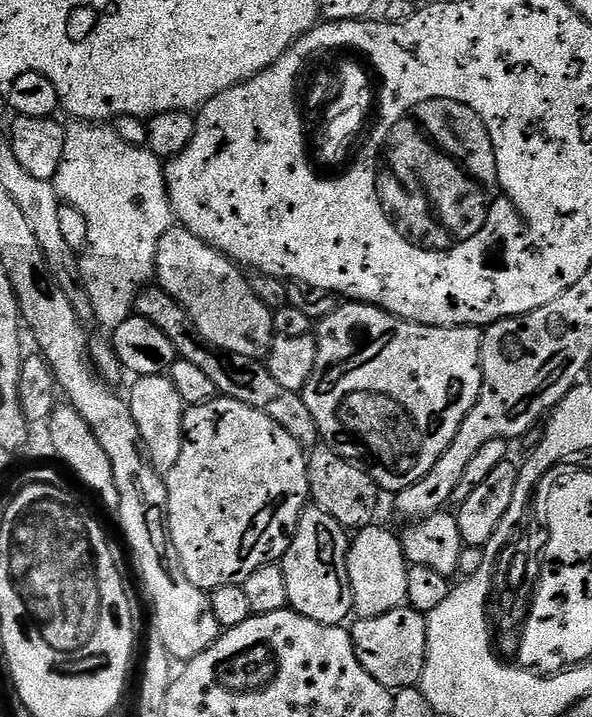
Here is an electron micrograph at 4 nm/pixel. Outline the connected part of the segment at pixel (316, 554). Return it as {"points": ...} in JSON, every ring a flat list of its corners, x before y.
{"points":[[315,506,305,507,296,527,296,533,292,536,290,546,286,550,282,561,284,577,286,578,286,594,288,595,288,607,292,611,302,614,319,624,343,625,344,619,353,615,352,587,350,586,350,574,348,573,348,545,350,536,326,510]]}

